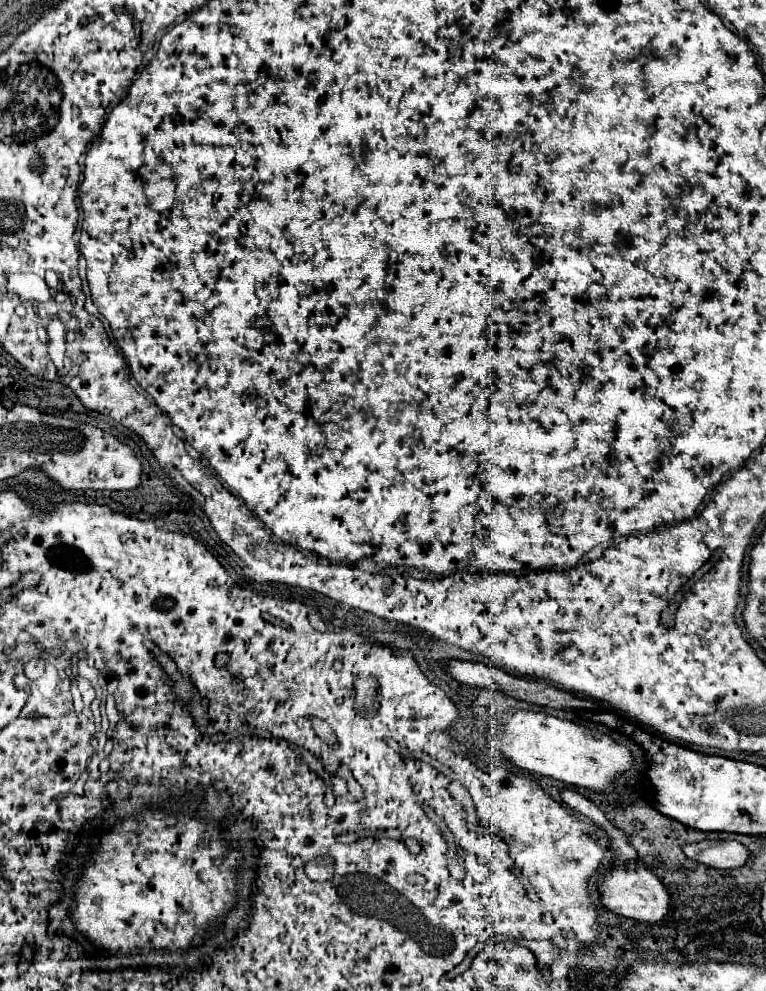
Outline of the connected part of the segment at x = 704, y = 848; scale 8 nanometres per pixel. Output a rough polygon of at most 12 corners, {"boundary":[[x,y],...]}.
{"boundary":[[736,840],[692,842],[682,852],[718,870],[740,868],[750,858]]}

